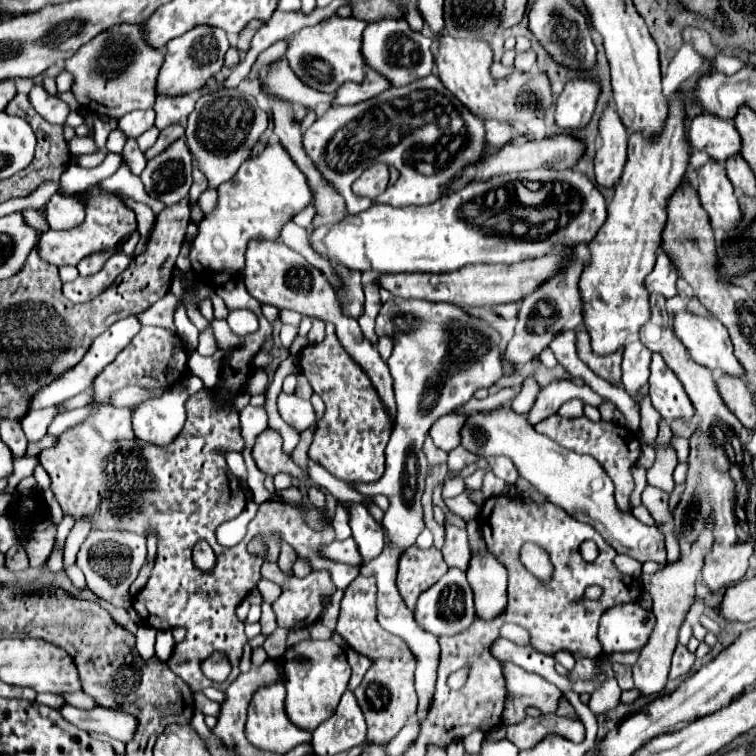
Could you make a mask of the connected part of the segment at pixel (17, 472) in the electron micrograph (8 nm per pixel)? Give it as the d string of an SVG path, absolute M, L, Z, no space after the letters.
M21 457L13 461L13 474L8 478L8 485L5 489L6 494L13 495L17 492L19 482L33 475L35 467L39 464L37 457Z

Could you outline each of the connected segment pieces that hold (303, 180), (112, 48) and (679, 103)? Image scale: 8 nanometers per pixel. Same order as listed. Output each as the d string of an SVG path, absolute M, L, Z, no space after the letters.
M281 144L265 146L255 160L243 162L237 174L221 184L217 192L219 198L215 208L201 218L197 236L191 244L191 270L215 286L241 278L245 250L251 240L277 240L281 228L313 202L313 190L307 184L307 176L293 164Z
M121 24L109 32L101 32L101 36L95 36L89 44L81 46L69 60L65 60L65 68L75 76L73 94L77 102L93 114L105 114L111 118L121 118L133 110L153 108L155 82L161 64L163 54L149 48L141 40L139 26L133 24Z
M671 96L669 98L669 120L665 124L665 132L657 136L657 140L645 140L645 136L631 134L629 136L629 150L627 150L627 164L623 170L621 180L615 186L615 194L611 204L607 206L607 220L599 228L599 232L593 238L591 258L583 268L579 290L583 296L583 322L591 336L591 346L595 354L609 354L625 346L633 336L637 336L639 328L649 320L651 308L649 308L649 292L645 288L645 278L653 270L657 252L663 244L663 228L667 222L665 204L673 196L675 188L681 184L681 176L687 170L689 164L689 144L683 134L683 98Z

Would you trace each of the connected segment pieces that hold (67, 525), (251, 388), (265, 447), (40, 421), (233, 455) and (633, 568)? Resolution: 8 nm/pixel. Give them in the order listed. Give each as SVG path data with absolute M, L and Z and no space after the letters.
M69 514L69 516L67 516L67 518L63 518L63 522L57 526L56 544L59 547L65 546L65 540L73 524L75 524L75 518Z
M255 370L247 382L247 392L255 394L255 392L265 392L267 386L267 374L263 370Z
M267 428L257 436L253 446L253 458L259 470L269 476L275 476L277 472L287 472L293 476L293 480L301 480L301 468L291 460L291 456L281 450L281 444L281 434L273 428Z
M51 406L51 408L41 408L41 410L35 410L35 412L29 412L25 418L23 418L23 430L29 438L29 442L37 442L41 440L45 434L47 434L47 428L49 424L53 422L53 418L59 414L57 406Z
M225 452L225 458L227 458L229 470L231 470L239 480L245 480L245 478L247 478L247 472L245 472L245 462L243 462L241 452Z
M617 556L615 558L615 566L623 572L623 574L629 574L629 576L641 576L641 562L629 558L629 556Z

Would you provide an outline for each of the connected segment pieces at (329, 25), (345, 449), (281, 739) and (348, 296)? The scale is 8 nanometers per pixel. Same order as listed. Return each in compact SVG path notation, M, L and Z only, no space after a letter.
M331 16L327 20L321 20L317 26L303 28L301 32L293 34L289 48L285 52L289 66L305 84L327 94L335 94L349 80L359 84L365 80L365 68L367 68L361 54L365 28L367 24L363 20L339 18L339 16Z
M327 324L327 336L319 344L309 344L299 354L301 374L325 402L325 416L319 420L309 458L343 482L375 482L385 472L385 448L393 422L363 368L341 346L335 326Z
M273 682L273 684L261 686L253 694L251 704L249 704L247 724L245 724L245 736L253 746L257 746L261 750L275 752L275 754L285 754L285 752L289 752L291 748L295 748L295 746L299 746L303 742L311 742L311 732L295 726L289 720L283 702L285 702L285 686L283 686L283 682Z
M337 268L343 280L343 290L337 292L345 314L359 318L363 314L363 286L361 286L361 272L349 272L347 268Z

